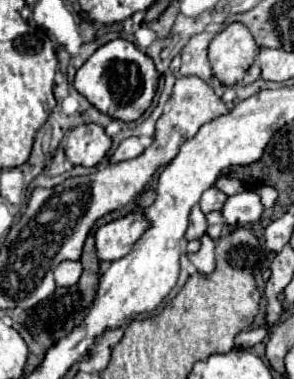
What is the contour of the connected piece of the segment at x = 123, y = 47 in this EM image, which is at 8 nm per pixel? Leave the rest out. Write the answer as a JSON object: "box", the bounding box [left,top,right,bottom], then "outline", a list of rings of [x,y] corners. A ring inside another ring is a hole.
{"box":[73,38,159,122],"outline":[[[119,38],[97,48],[89,56],[89,60],[77,70],[73,84],[77,92],[83,94],[99,112],[123,122],[133,122],[141,118],[143,112],[151,106],[157,92],[157,80],[159,74],[153,60],[133,42]]]}

